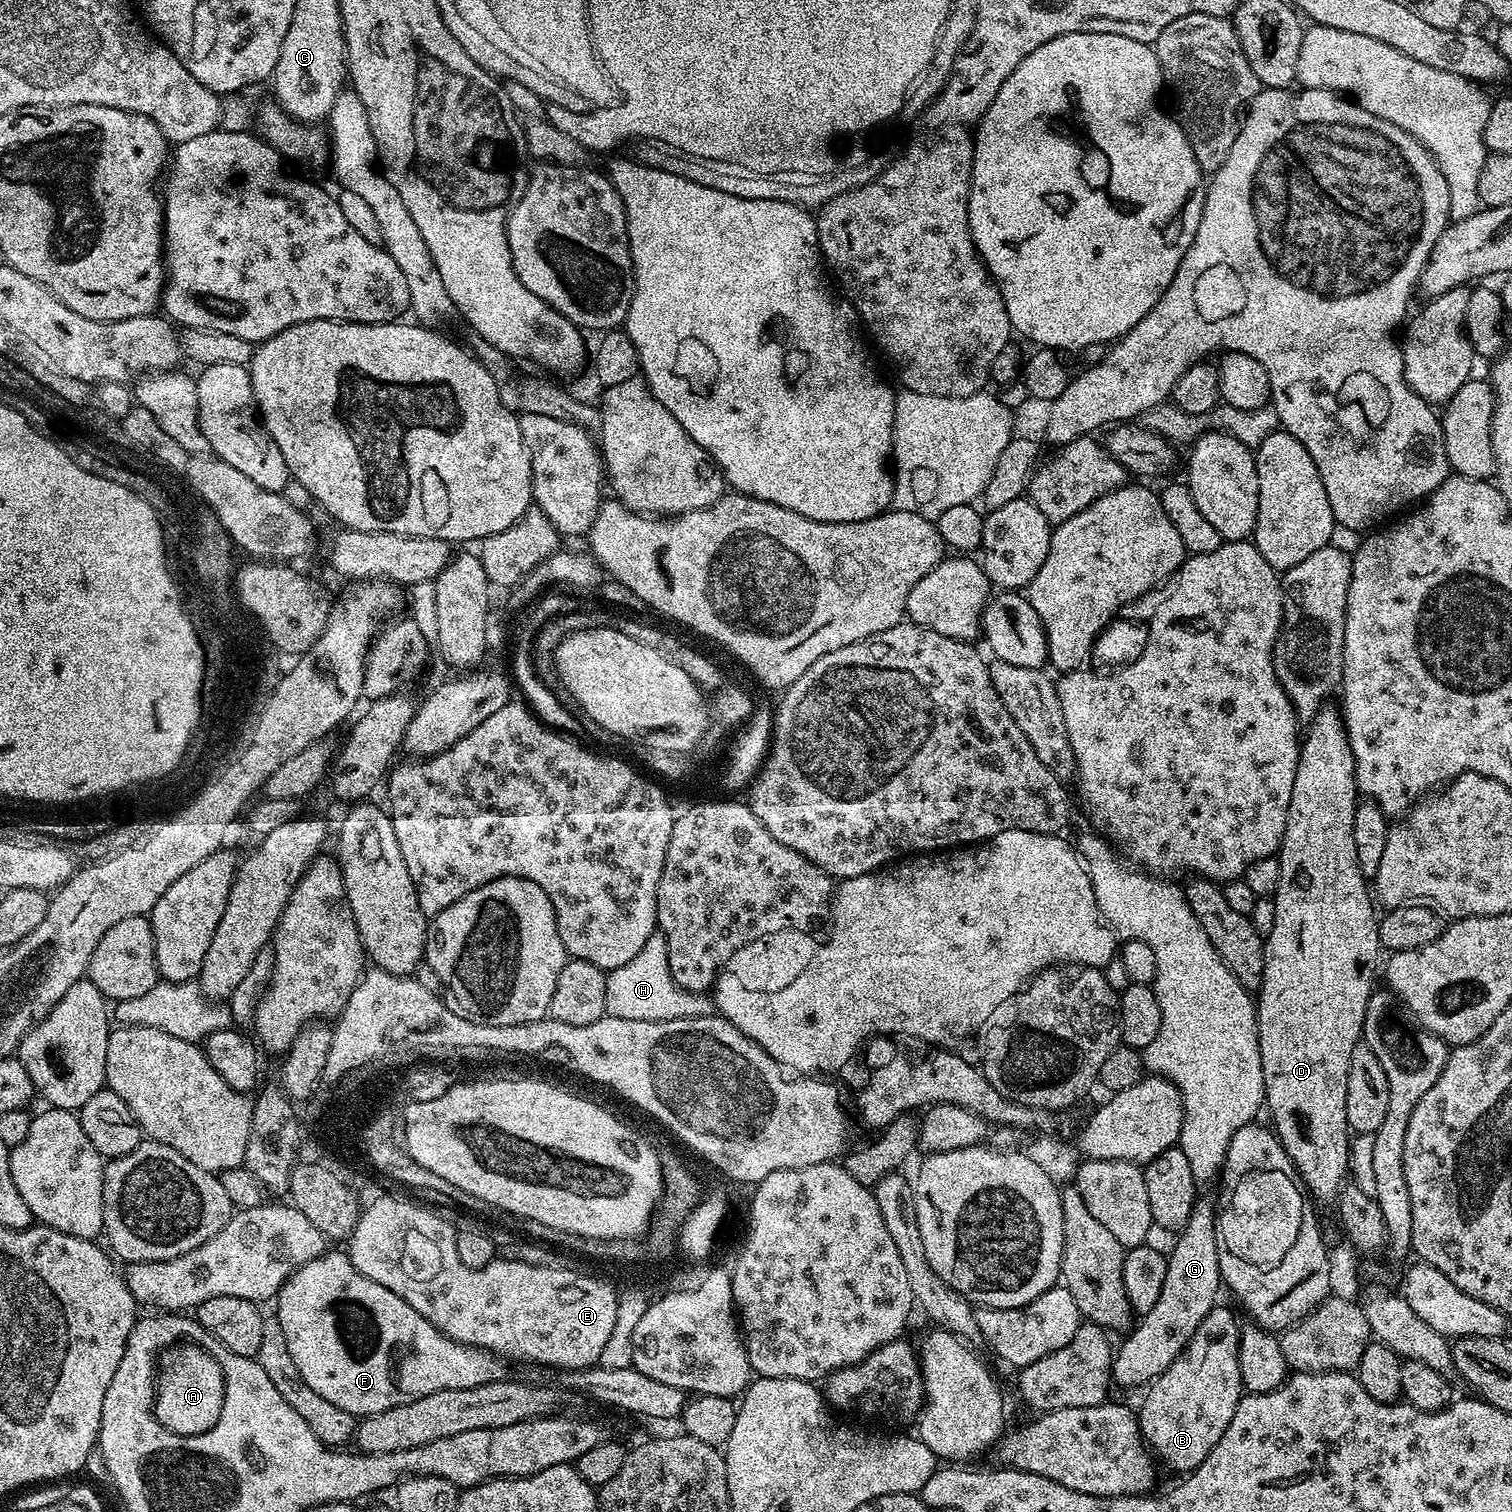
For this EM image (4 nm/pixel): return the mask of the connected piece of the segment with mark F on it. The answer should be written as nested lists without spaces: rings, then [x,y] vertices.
[[[328,1250],[317,1260],[303,1264],[280,1287],[275,1304],[275,1319],[280,1321],[290,1356],[294,1358],[294,1366],[298,1366],[298,1374],[306,1386],[322,1394],[326,1402],[334,1402],[334,1406],[357,1418],[409,1404],[438,1390],[477,1388],[483,1384],[494,1384],[509,1375],[509,1365],[495,1352],[457,1344],[426,1322],[419,1308],[398,1298],[394,1290],[386,1290],[386,1286],[366,1278],[366,1274],[358,1271],[343,1251]]]

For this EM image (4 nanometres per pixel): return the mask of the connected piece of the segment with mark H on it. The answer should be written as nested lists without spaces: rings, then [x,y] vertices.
[[[653,934],[646,938],[642,950],[626,962],[626,966],[613,968],[607,973],[606,1013],[618,1018],[639,1020],[677,1020],[691,1016],[707,1016],[710,1004],[703,995],[680,988],[670,970],[668,947],[663,936]]]

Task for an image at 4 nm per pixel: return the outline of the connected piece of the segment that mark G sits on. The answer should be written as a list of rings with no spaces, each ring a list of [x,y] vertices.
[[[1204,1198],[1197,1199],[1186,1226],[1175,1237],[1176,1245],[1172,1252],[1167,1253],[1166,1282],[1162,1282],[1162,1294],[1158,1294],[1154,1310],[1143,1313],[1127,1333],[1129,1336],[1121,1342],[1120,1348],[1118,1344],[1115,1349],[1112,1357],[1113,1385],[1136,1388],[1139,1384],[1147,1386],[1157,1380],[1188,1346],[1202,1318],[1217,1307],[1216,1295],[1220,1288],[1222,1292],[1218,1262],[1222,1245],[1218,1239],[1218,1208],[1213,1201],[1212,1204]]]

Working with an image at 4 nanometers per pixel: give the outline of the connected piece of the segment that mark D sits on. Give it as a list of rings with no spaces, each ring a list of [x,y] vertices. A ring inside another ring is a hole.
[[[1319,708],[1307,728],[1308,733],[1305,731],[1302,736],[1286,830],[1278,853],[1280,877],[1274,897],[1274,926],[1264,940],[1265,970],[1256,1004],[1256,1029],[1260,1035],[1264,1104],[1266,1112],[1272,1115],[1271,1127],[1292,1159],[1296,1175],[1311,1199],[1332,1202],[1337,1199],[1350,1172],[1346,1078],[1350,1054],[1354,1054],[1354,1046],[1361,1043],[1364,1035],[1366,1006],[1374,991],[1372,979],[1378,976],[1376,963],[1382,949],[1377,905],[1369,881],[1359,869],[1354,846],[1354,816],[1358,803],[1356,759],[1350,750],[1341,709]]]

